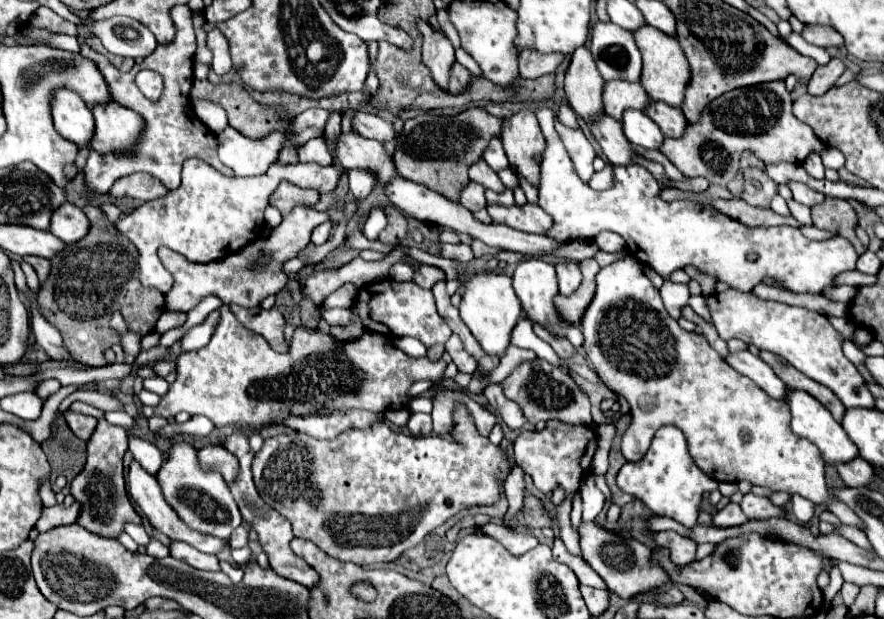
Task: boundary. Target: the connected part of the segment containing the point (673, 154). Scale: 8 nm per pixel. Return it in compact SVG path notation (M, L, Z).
M773 81L773 83L761 83L753 87L741 87L733 89L717 99L711 101L701 111L701 117L697 123L687 123L685 135L679 139L665 139L659 151L685 175L685 177L707 177L711 183L717 183L725 187L739 171L739 159L743 151L753 151L763 163L777 163L777 161L789 161L789 163L803 163L805 157L811 151L821 151L823 143L819 137L809 129L809 125L801 123L795 119L791 113L791 97L785 89L783 81Z

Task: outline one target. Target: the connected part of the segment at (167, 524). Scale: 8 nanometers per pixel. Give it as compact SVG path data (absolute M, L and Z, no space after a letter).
M137 461L131 463L131 471L129 471L128 474L127 485L128 492L131 493L133 501L141 507L141 511L145 513L145 517L149 519L149 523L151 523L153 527L157 527L159 531L163 531L171 541L189 543L191 547L195 547L195 549L199 549L199 551L203 551L203 553L209 553L209 555L217 555L217 553L227 545L225 539L217 539L217 537L213 537L213 535L203 535L203 533L199 533L199 531L195 531L195 529L189 529L189 527L177 517L177 513L167 505L167 501L165 501L165 497L163 497L163 493L161 493L161 487L159 487L159 483L157 483L157 479L155 479L153 475L149 475Z

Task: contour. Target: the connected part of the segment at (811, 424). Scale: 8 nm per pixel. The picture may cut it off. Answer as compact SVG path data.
M787 387L785 401L787 401L789 411L791 411L791 429L793 429L793 433L799 435L799 437L809 439L811 443L815 443L829 465L833 465L837 461L851 461L859 455L857 445L849 439L845 429L837 421L833 421L833 415L815 397L811 397L809 393L805 393L801 389Z

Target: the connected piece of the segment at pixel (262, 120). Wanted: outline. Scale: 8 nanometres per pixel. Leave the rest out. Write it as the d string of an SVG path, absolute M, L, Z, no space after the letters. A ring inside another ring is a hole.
M193 81L193 87L191 87L191 97L193 99L207 99L211 103L217 103L225 109L227 113L227 119L229 119L229 125L233 129L237 129L239 133L243 133L245 137L251 137L251 139L261 139L265 137L267 133L271 133L273 129L285 129L285 125L291 123L291 119L279 119L277 111L275 109L265 109L261 103L253 101L253 97L237 83L219 83L219 85L213 85L209 81Z

